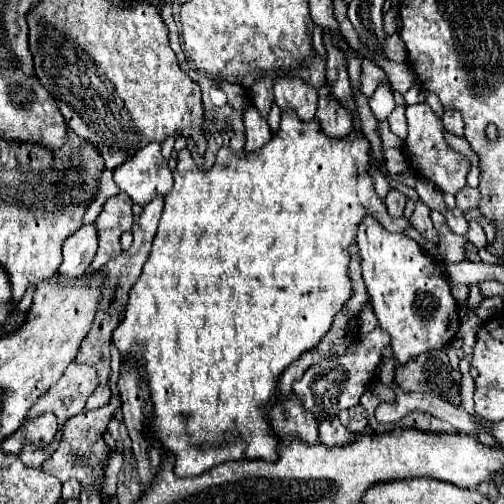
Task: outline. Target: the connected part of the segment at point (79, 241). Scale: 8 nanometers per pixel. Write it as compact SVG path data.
M83 225L77 233L63 243L63 263L59 273L63 279L73 279L85 275L97 251L97 225Z

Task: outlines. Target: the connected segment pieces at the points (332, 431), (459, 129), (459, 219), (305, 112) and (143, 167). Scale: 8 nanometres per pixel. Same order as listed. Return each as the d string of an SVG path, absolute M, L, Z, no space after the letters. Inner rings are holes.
M329 417L329 419L319 421L319 441L329 447L347 445L349 441L353 441L353 435L341 425L337 417Z
M445 109L443 125L449 133L463 137L463 119L461 119L461 113L457 109Z
M455 207L455 209L443 209L443 215L445 215L451 231L455 231L459 235L467 233L467 221L465 221L463 211L459 207Z
M275 77L275 103L281 109L295 109L303 121L315 119L317 89L301 77Z
M155 141L137 149L129 161L113 171L113 177L119 189L141 207L155 195L167 195L173 187L173 173Z

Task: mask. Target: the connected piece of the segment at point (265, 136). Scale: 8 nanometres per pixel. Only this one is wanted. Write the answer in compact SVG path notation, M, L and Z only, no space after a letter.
M251 103L243 111L245 111L243 123L245 123L245 137L247 137L245 151L251 153L251 151L261 149L269 141L271 129L269 129L267 121L261 117L261 113L257 113L257 109Z

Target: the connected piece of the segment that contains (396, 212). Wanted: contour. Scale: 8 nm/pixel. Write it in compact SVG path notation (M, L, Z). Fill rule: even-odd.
M391 189L391 191L389 191L385 203L387 203L387 211L389 211L389 215L391 215L393 219L403 217L405 201L407 201L407 197L405 197L401 191L397 191L397 189Z

